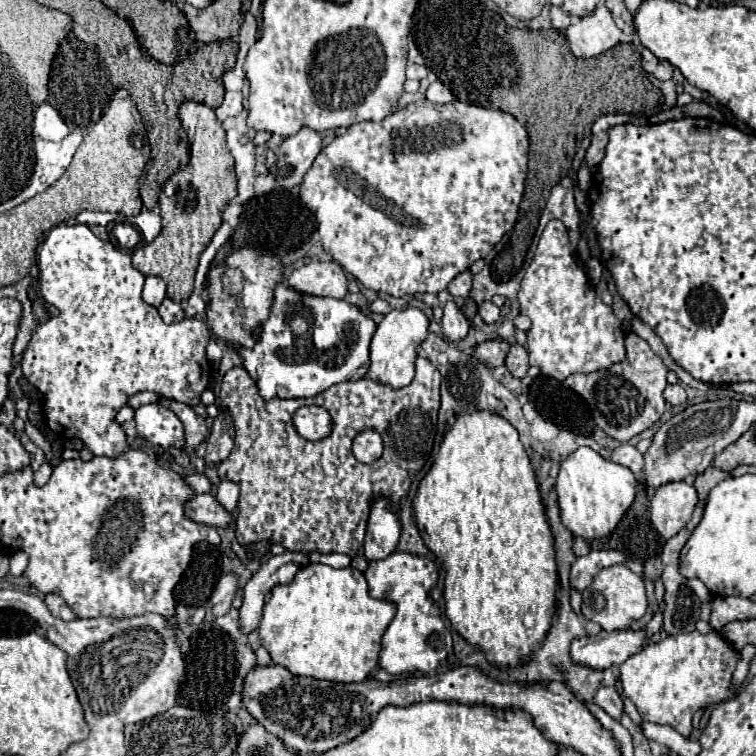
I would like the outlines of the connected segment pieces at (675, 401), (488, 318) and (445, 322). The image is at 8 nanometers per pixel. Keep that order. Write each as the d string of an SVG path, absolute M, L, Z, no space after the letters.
M667 384L665 392L663 392L663 398L671 404L671 406L679 406L679 404L685 404L687 402L687 394L685 394L685 388L681 384Z
M485 302L479 306L479 316L483 318L485 324L497 324L501 318L501 312L493 302Z
M449 300L449 302L443 306L441 328L443 328L443 334L445 334L449 340L453 340L453 342L465 338L465 334L467 334L467 330L469 330L469 322L467 322L463 310L455 304L455 300Z

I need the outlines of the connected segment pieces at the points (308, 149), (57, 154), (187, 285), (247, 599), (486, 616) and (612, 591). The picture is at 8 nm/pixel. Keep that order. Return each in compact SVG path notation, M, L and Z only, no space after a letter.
M301 128L295 136L285 138L277 150L275 178L279 186L285 190L299 186L321 148L321 136L311 128Z
M37 140L33 150L35 150L35 168L33 168L33 178L25 192L33 196L41 194L47 190L53 182L57 182L63 172L69 168L75 150L79 148L81 142L77 140L63 140L63 142L47 142L47 140Z
M185 102L179 108L179 118L189 136L191 160L181 172L173 174L165 182L159 194L163 218L161 234L153 242L141 243L133 250L133 266L145 276L159 276L167 284L167 296L173 302L183 302L191 296L199 256L219 230L225 206L237 196L233 156L227 150L225 130L215 118L213 108L197 102Z
M285 552L265 562L259 572L243 588L243 604L239 608L239 628L243 634L251 634L261 624L265 594L275 584L287 584L293 580L299 568L309 564L307 554Z
M475 410L473 414L459 414L455 422L447 428L439 454L421 480L417 494L413 498L413 510L415 510L415 524L419 528L419 534L425 542L425 546L443 562L445 568L445 614L451 620L453 628L473 646L479 646L487 660L499 668L511 668L519 666L527 660L527 656L539 648L539 644L545 640L545 634L551 626L551 606L555 600L555 588L557 588L557 566L555 566L555 546L553 546L553 534L549 530L549 522L545 516L545 508L541 504L539 496L539 484L535 478L535 470L531 468L529 456L519 440L517 430L505 422L499 414L493 414L491 410Z
M609 566L603 568L597 578L591 582L591 586L583 592L583 604L581 612L587 620L597 622L603 630L627 630L635 620L639 620L647 610L647 596L645 596L645 584L643 580L633 574L627 566Z

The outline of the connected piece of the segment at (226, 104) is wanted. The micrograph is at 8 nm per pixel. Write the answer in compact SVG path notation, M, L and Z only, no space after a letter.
M227 90L223 104L215 110L217 118L223 122L229 116L237 116L243 110L243 94L237 90Z

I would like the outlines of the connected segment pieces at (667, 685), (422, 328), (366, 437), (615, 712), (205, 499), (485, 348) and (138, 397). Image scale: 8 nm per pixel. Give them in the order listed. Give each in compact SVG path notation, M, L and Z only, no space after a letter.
M715 630L709 634L689 632L667 636L657 644L645 646L641 652L627 658L619 668L625 696L633 700L643 720L653 724L667 724L679 734L691 734L693 714L711 704L719 704L725 696L735 696L737 688L731 684L735 672L735 650Z
M403 308L403 310L391 310L381 324L377 326L373 340L371 340L371 366L367 372L367 378L373 382L385 384L393 390L401 390L409 386L409 382L415 378L415 358L417 358L417 344L421 344L427 336L429 320L427 316L417 308Z
M363 430L353 440L353 454L359 462L371 464L381 456L381 452L383 452L383 442L381 442L381 434L377 434L377 430Z
M603 686L603 688L599 688L597 690L597 694L595 694L595 704L597 706L601 706L611 718L619 718L621 716L621 712L623 712L623 702L621 702L621 698L619 698L619 694L617 694L617 690L615 688L607 688L607 686Z
M197 494L193 500L189 500L185 506L185 514L199 524L217 528L229 528L235 522L233 514L227 512L211 494Z
M487 340L475 348L475 358L485 362L489 368L495 368L505 362L509 348L511 344L507 340Z
M137 392L135 396L131 396L129 398L129 406L133 406L133 408L139 408L139 406L143 406L143 404L153 404L153 402L161 402L161 394L157 394L157 392Z

